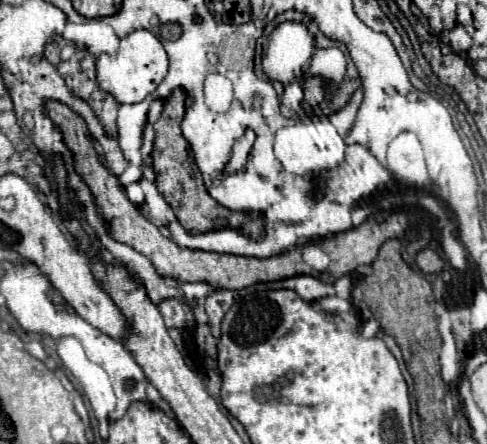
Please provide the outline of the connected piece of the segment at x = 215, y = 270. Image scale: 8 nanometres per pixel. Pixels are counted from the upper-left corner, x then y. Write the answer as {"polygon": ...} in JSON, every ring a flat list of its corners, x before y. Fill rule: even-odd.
{"polygon":[[52,99,44,101,44,109,50,115,50,119,56,123,56,127,60,127,60,131,64,135,64,143,72,151,74,169,82,177,82,181,90,187,92,195,96,197,96,209,100,211,100,217,104,217,108,221,110,235,116,241,120,241,124,245,130,245,132,249,146,255,152,261,158,275,172,277,172,279,182,281,182,283,202,281,202,283,212,285,214,289,244,289,244,287,250,287,254,283,280,281,280,279,288,279,288,277,300,275,300,273,314,275,314,269,310,269,302,261,302,247,296,247,292,251,286,251,282,255,268,257,268,259,236,257,236,255,222,255,222,253,208,253,208,251,194,251,194,249,178,247,172,239,164,237,160,233,160,229,156,225,152,225,136,205,132,205,128,201,128,197,126,197,124,189,120,187,116,175,110,173,110,169,100,161,98,153,94,151,84,119,80,115,76,115,70,107,66,107,58,101,52,101]]}

